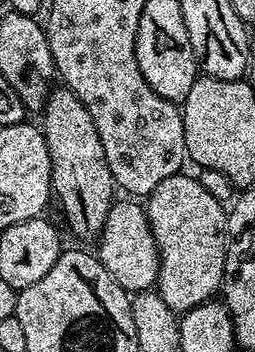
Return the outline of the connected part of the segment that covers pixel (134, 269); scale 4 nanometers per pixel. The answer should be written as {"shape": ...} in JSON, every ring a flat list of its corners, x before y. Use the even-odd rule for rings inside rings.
{"shape":[[123,197,112,203,103,232,97,240,97,246,99,246,97,254,101,265,105,265,113,281,117,281,117,285,121,285,123,291,128,293,150,291,158,284,159,250,142,202]]}

